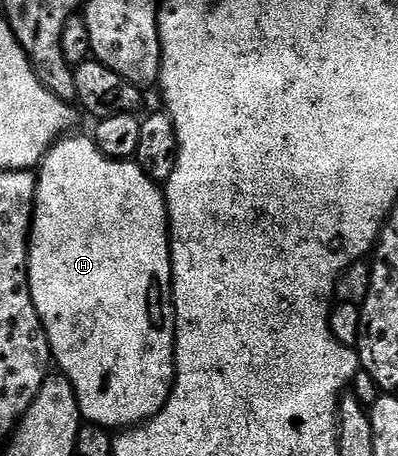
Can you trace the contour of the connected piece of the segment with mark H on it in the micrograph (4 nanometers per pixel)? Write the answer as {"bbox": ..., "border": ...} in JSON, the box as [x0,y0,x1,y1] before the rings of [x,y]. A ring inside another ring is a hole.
{"bbox":[28,134,176,429],"border":[[[69,134],[67,137],[61,137],[53,143],[52,148],[44,155],[44,162],[38,168],[38,178],[36,181],[36,214],[32,216],[32,234],[28,241],[28,284],[32,290],[32,303],[38,309],[38,317],[42,321],[44,331],[48,335],[48,348],[52,350],[52,357],[59,374],[65,375],[70,381],[70,385],[76,394],[76,400],[80,406],[81,416],[87,422],[105,429],[120,427],[116,429],[131,429],[139,427],[141,423],[148,422],[159,413],[166,405],[166,401],[172,395],[172,385],[176,377],[176,310],[172,308],[172,244],[170,242],[170,228],[168,225],[168,204],[164,201],[164,192],[157,184],[152,182],[150,177],[141,169],[135,161],[126,159],[111,159],[106,157],[96,144],[95,138],[84,135]]]}

